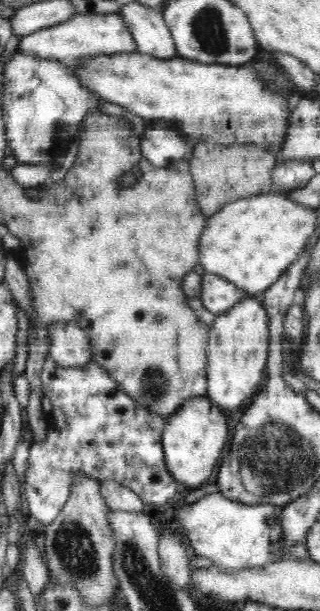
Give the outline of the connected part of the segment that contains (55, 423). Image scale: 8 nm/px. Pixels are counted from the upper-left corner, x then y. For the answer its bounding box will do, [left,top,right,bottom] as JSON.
[24,357,178,525]

